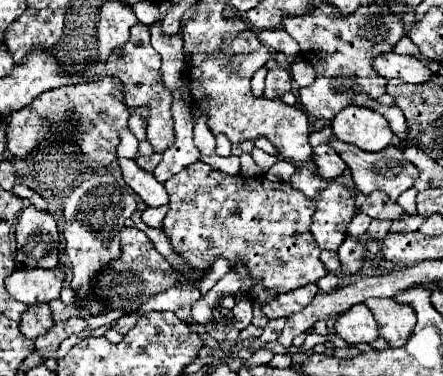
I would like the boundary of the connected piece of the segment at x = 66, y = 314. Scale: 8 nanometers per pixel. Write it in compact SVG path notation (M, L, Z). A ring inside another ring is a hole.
M54 299L49 303L50 308L52 308L52 318L56 322L66 322L68 318L74 318L74 316L84 316L82 314L82 308L78 308L76 304L72 306L66 306L62 300Z

